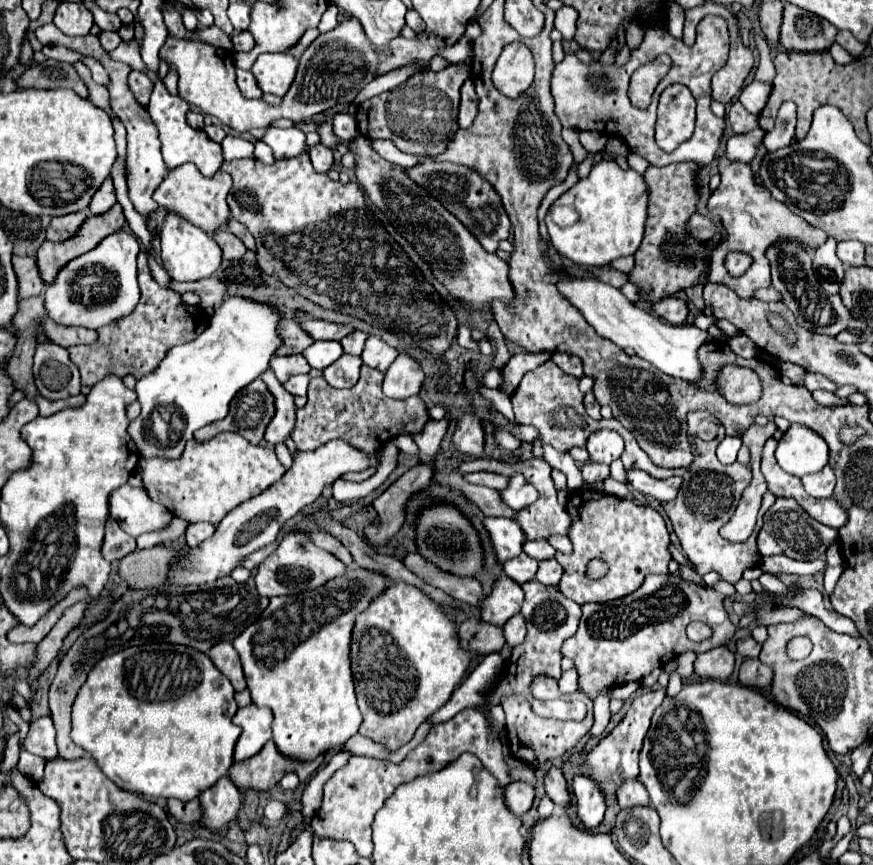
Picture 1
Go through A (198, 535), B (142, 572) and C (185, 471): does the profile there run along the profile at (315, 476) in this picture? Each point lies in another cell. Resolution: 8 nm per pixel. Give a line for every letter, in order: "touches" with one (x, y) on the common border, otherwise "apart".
A: touches (204, 539)
B: touches (171, 566)
C: touches (251, 497)

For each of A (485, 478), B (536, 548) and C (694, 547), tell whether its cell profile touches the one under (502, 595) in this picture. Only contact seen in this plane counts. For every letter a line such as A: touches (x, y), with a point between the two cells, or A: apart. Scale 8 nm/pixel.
A: apart
B: apart
C: apart

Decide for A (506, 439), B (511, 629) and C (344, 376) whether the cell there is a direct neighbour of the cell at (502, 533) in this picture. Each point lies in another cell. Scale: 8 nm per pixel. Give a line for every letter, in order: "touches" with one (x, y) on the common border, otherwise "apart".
A: apart
B: apart
C: apart

